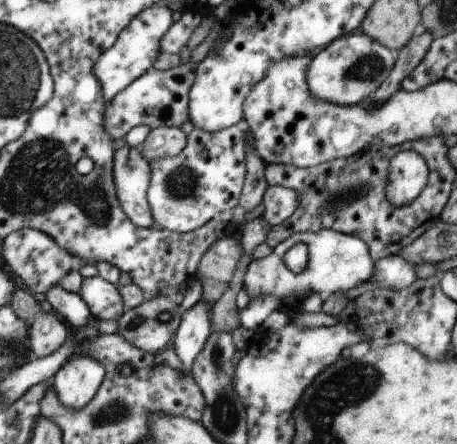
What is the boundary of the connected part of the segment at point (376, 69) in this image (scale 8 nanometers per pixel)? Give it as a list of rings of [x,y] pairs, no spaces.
[[[355,31],[332,41],[327,48],[311,55],[310,59],[304,79],[311,97],[338,106],[352,106],[375,94],[376,89],[390,76],[397,54],[360,31]]]

